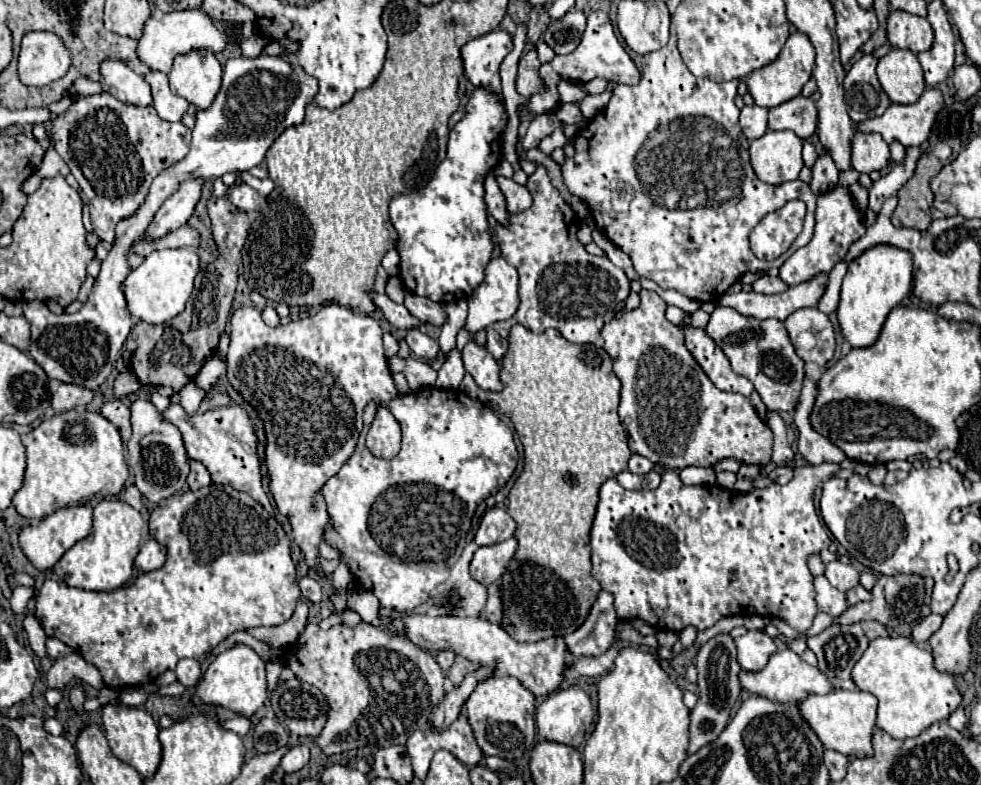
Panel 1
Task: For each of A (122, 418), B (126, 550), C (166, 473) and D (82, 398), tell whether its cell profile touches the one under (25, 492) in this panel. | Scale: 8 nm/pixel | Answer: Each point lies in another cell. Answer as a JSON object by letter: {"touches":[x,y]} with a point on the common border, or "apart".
{"A":{"touches":[118,432]},"B":{"touches":[105,497]},"C":{"touches":[125,457]},"D":{"touches":[67,410]}}

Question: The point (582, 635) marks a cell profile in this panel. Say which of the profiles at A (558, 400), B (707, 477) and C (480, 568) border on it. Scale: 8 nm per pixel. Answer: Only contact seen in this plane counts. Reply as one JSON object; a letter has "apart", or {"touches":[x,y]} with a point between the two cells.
{"A":{"touches":[586,617]},"B":"apart","C":"apart"}

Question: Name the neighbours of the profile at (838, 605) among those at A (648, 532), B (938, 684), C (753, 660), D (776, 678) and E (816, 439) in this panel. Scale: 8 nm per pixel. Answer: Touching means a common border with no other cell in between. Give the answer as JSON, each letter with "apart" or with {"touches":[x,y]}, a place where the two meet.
{"A":{"touches":[814,594]},"B":"apart","C":"apart","D":"apart","E":"apart"}

